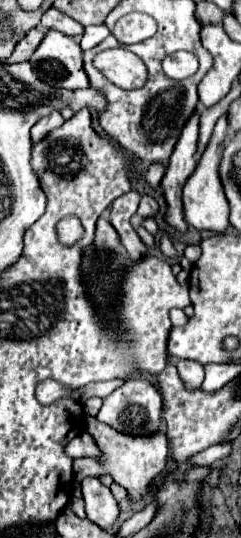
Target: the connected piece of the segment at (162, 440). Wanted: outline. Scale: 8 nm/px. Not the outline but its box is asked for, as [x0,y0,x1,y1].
[74,414,166,500]

